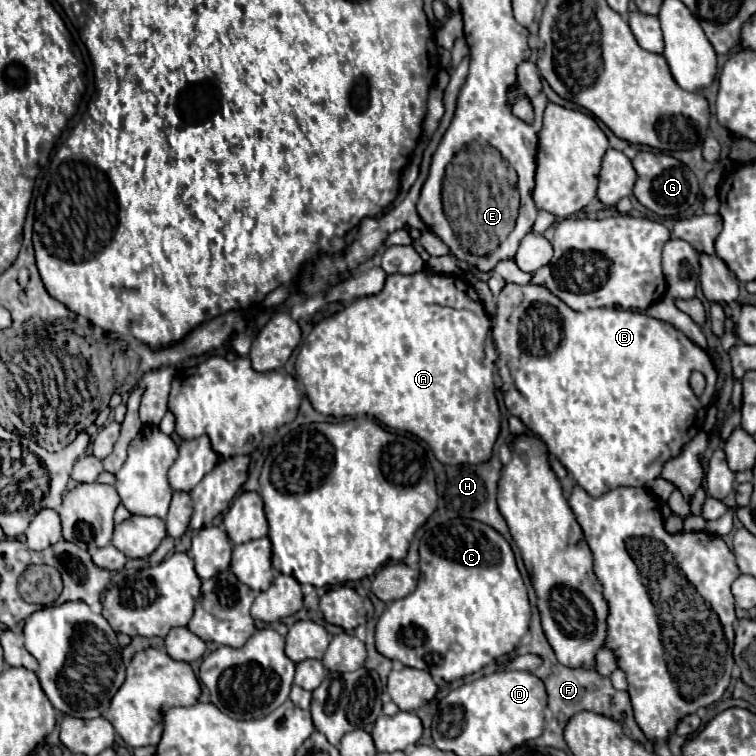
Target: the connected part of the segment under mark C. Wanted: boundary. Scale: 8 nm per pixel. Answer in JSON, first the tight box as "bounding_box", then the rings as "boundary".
{"bounding_box":[376,518,530,682],"boundary":[[[454,518],[454,520],[448,520],[448,522],[428,530],[422,536],[422,540],[420,540],[420,580],[418,580],[418,588],[412,594],[408,594],[406,598],[394,600],[386,606],[384,614],[380,616],[380,620],[376,624],[376,648],[378,648],[380,654],[384,654],[390,660],[400,660],[404,666],[418,668],[418,670],[424,670],[432,676],[440,676],[446,682],[452,682],[452,680],[458,680],[462,676],[474,674],[480,668],[494,662],[496,658],[512,652],[518,646],[518,642],[522,640],[522,636],[528,632],[528,624],[530,624],[530,602],[528,602],[526,586],[524,586],[524,580],[518,572],[516,558],[514,558],[514,552],[512,552],[510,544],[492,526],[486,526],[482,522],[474,522],[470,518]]]}

